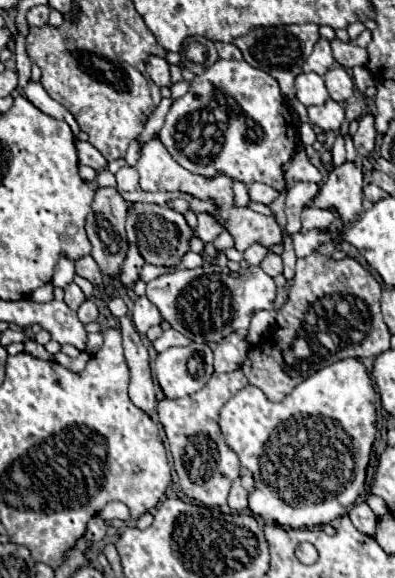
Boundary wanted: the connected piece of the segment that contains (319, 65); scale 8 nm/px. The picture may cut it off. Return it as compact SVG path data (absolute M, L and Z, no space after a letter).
M320 38L314 44L314 52L306 58L302 72L314 72L314 74L324 76L332 66L334 66L334 56L330 50L330 42L326 38Z

